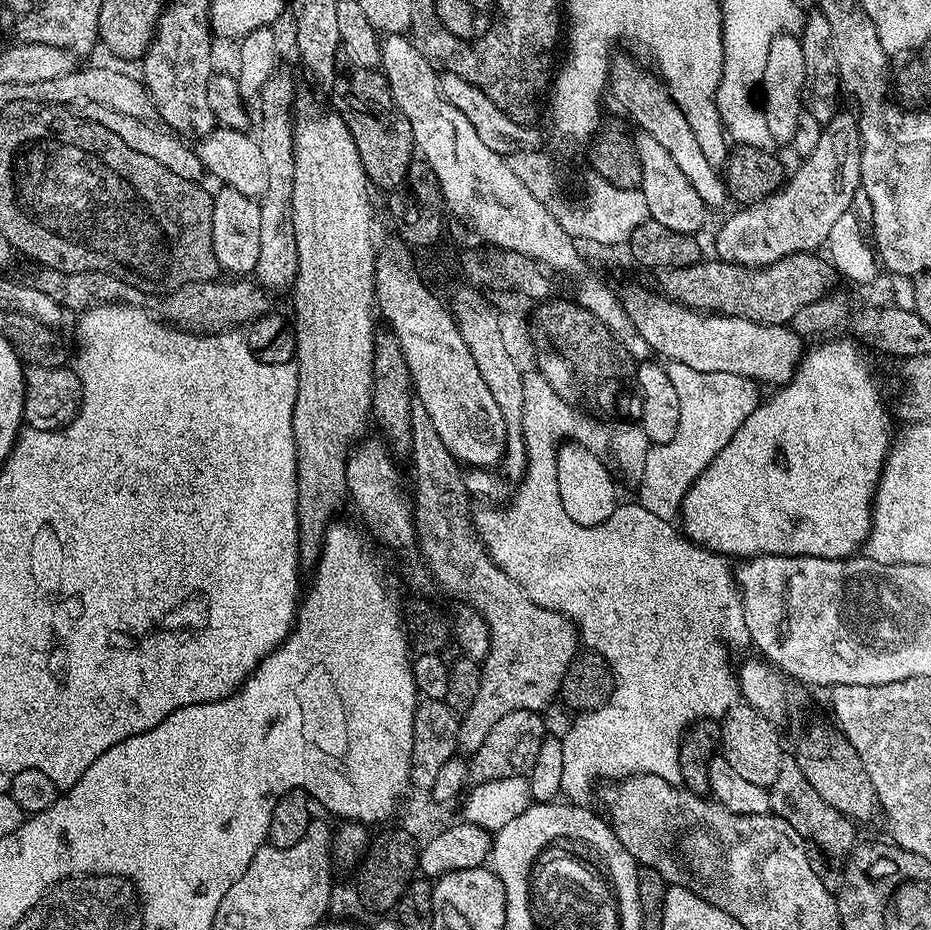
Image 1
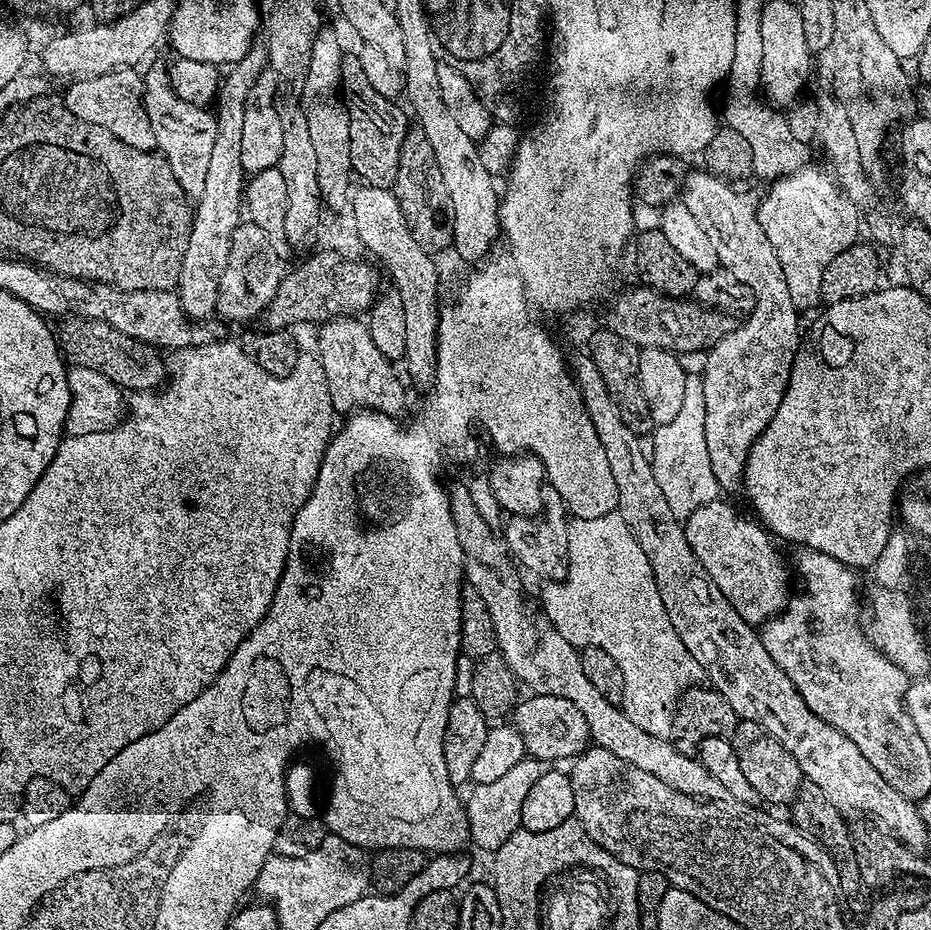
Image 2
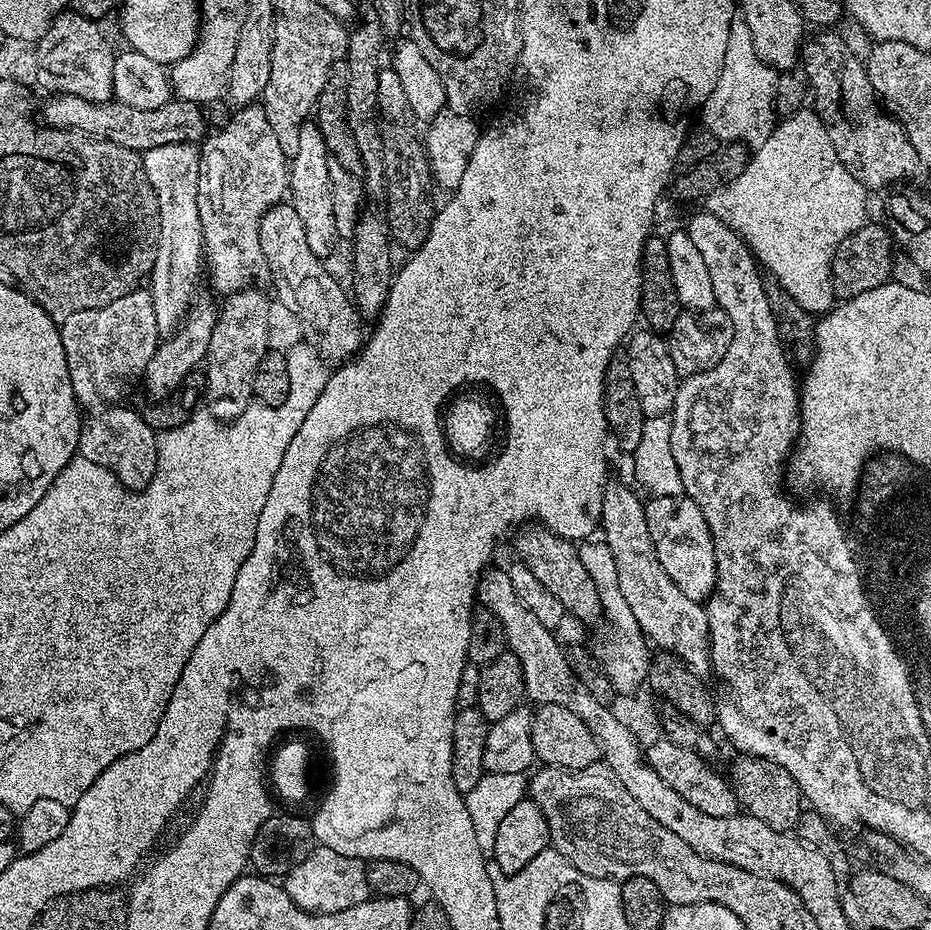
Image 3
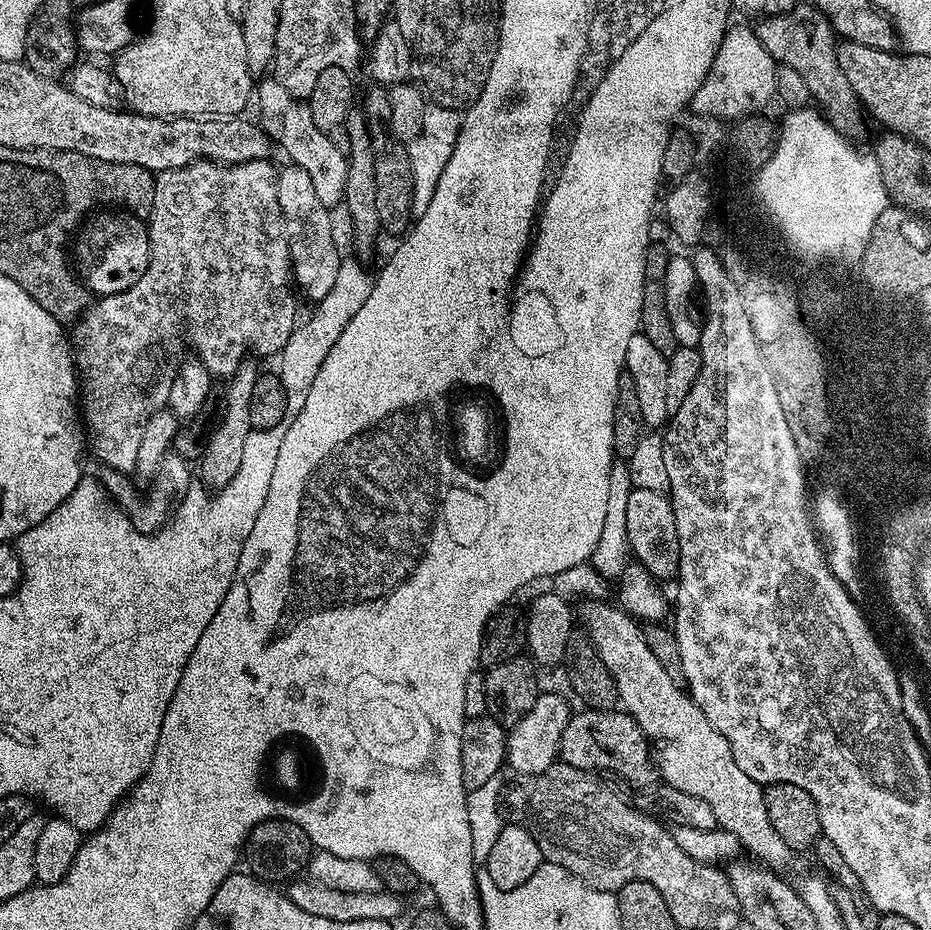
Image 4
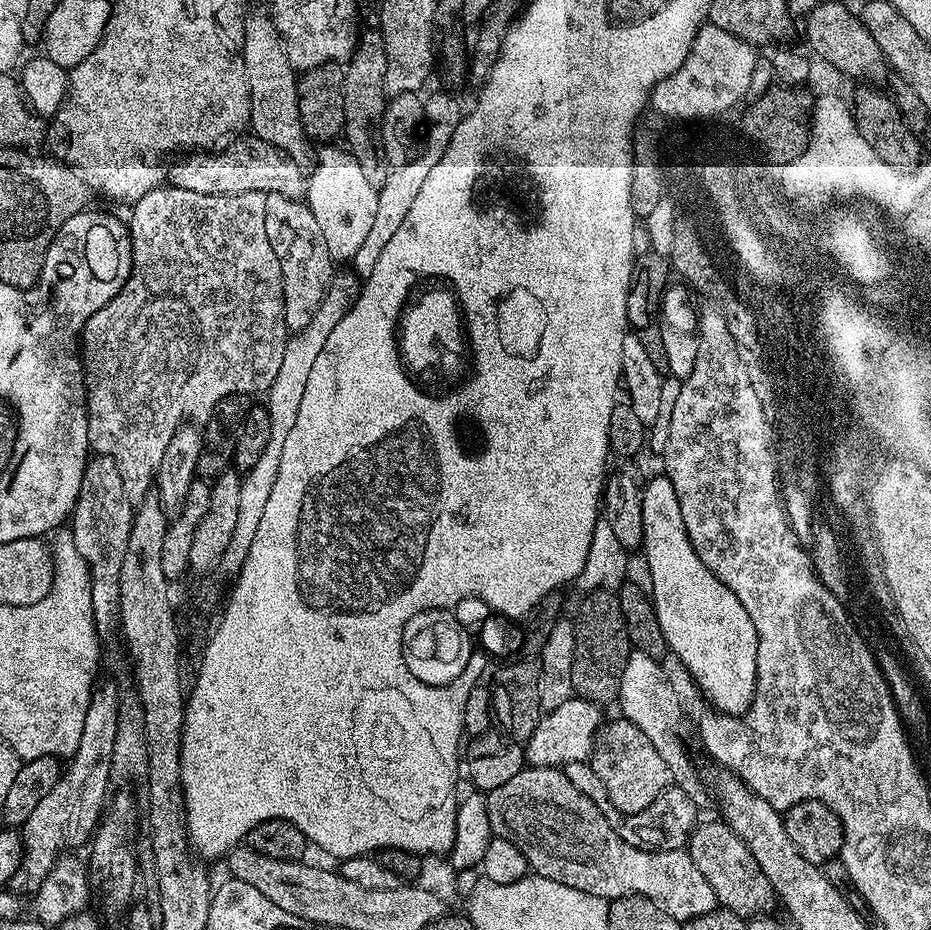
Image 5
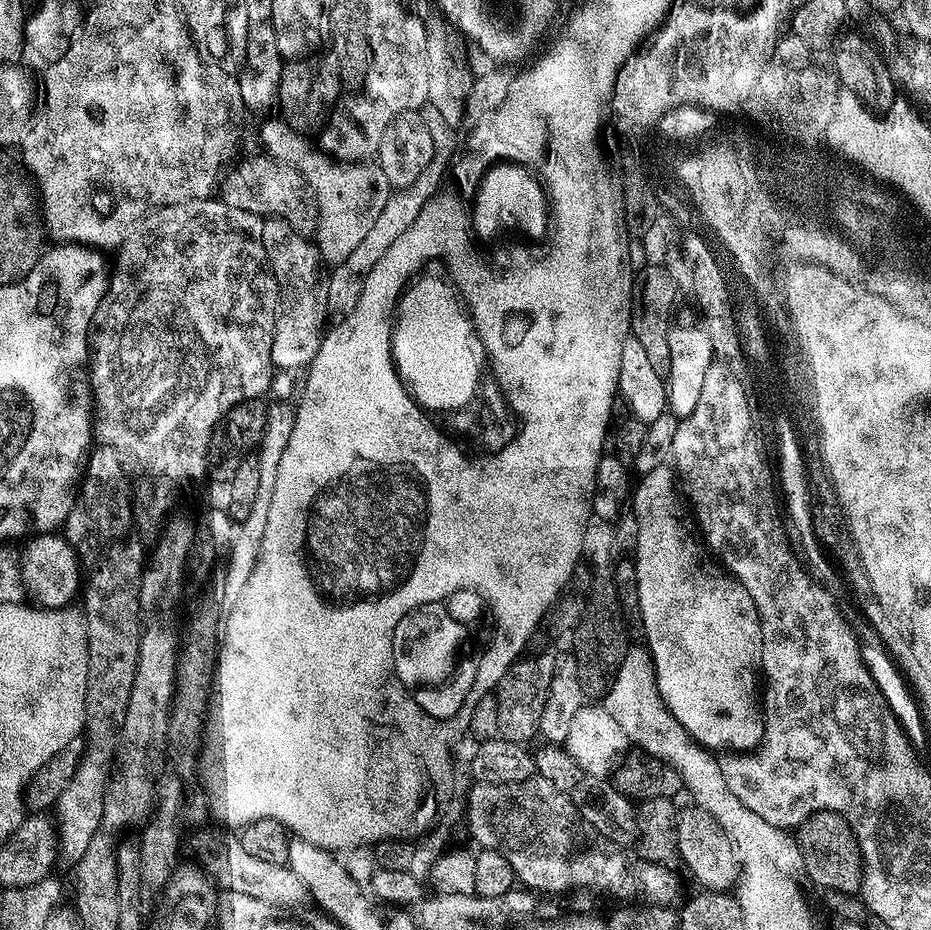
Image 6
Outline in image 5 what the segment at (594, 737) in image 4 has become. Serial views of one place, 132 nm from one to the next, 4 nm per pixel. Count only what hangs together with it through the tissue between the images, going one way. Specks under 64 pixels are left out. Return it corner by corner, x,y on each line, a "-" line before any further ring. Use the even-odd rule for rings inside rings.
625,718
617,719
603,725
592,749
590,763
603,795
608,797
613,809
616,807
617,813
623,814
628,808
641,812
673,783
670,767
638,726

